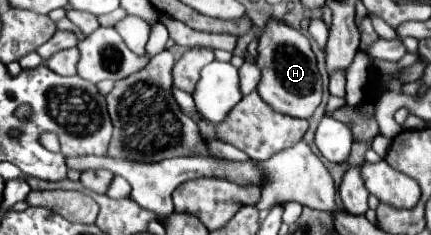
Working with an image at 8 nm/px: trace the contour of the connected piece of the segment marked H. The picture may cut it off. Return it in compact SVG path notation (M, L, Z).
M269 20L259 40L257 64L261 68L257 92L269 106L273 106L273 110L295 118L309 118L315 112L321 102L321 78L309 38L279 20Z

